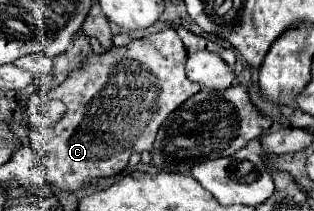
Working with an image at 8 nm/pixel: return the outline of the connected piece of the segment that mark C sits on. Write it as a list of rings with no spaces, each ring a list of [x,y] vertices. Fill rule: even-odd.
[[[165,29],[161,33],[135,39],[125,47],[115,47],[99,55],[87,55],[81,69],[71,71],[59,87],[47,91],[47,99],[59,99],[65,103],[65,115],[55,123],[33,123],[33,115],[29,115],[27,137],[33,151],[43,157],[47,181],[61,191],[75,193],[91,185],[95,179],[119,175],[127,167],[127,161],[133,153],[151,151],[155,133],[159,125],[167,119],[167,115],[201,89],[187,79],[185,61],[187,51],[175,29]]]

